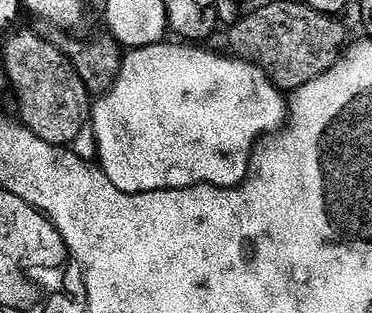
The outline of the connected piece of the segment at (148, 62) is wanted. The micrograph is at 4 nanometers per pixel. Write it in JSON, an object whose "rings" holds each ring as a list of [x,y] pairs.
{"rings":[[[150,42],[147,43],[147,48],[135,47],[127,51],[122,57],[122,68],[119,70],[114,87],[93,105],[92,132],[94,128],[94,140],[98,143],[97,163],[108,178],[108,182],[112,182],[112,186],[116,186],[116,190],[121,192],[166,192],[170,188],[195,188],[201,184],[213,188],[236,188],[246,179],[250,170],[250,161],[263,137],[277,133],[287,123],[287,97],[285,95],[282,97],[281,90],[277,88],[279,85],[268,79],[254,64],[229,54],[217,56],[216,53],[205,52],[202,48],[181,48],[178,44],[166,43]]]}

